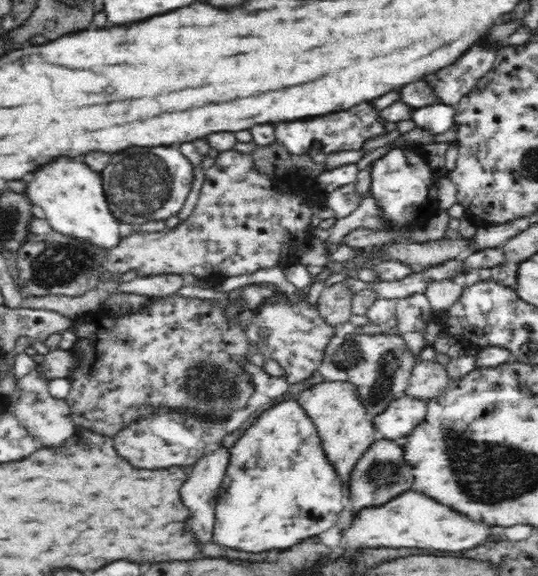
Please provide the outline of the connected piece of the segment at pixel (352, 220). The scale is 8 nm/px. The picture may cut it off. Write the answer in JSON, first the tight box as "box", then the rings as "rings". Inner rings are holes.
{"box":[329,190,385,254],"rings":[[[368,190],[361,199],[359,207],[346,217],[336,219],[334,227],[330,230],[329,252],[333,254],[340,246],[341,238],[346,236],[351,230],[366,228],[369,230],[385,230],[383,220],[379,218],[379,208],[375,204],[375,198]]]}

